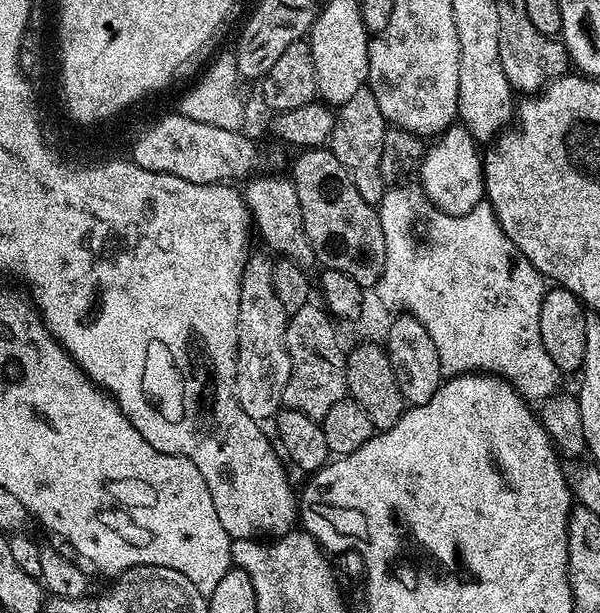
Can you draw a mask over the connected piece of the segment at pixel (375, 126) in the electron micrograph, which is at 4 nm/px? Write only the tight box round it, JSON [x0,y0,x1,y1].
[328,86,388,204]

